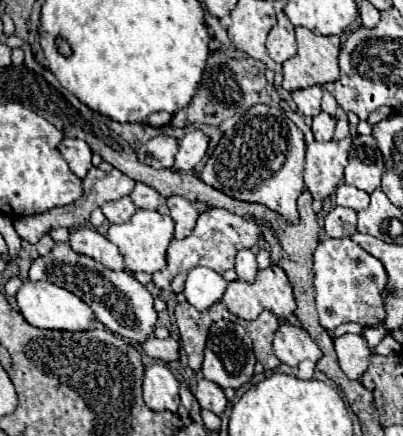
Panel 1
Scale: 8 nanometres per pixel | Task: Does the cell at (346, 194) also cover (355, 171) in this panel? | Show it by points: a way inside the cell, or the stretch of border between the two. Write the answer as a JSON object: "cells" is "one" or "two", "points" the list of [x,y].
{"cells":"two","points":[[343,181],[347,183],[347,185],[353,185],[353,187],[357,187],[357,189],[362,189],[363,191],[366,191],[370,194]]}

